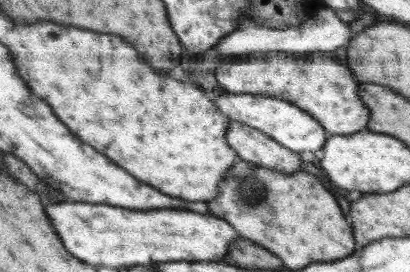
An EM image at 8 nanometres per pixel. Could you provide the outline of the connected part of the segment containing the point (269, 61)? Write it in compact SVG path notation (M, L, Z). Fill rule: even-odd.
M335 50L305 53L255 52L223 58L215 70L220 86L228 93L266 95L295 104L312 115L330 135L349 135L366 129L370 110L358 96L358 80L342 65Z

